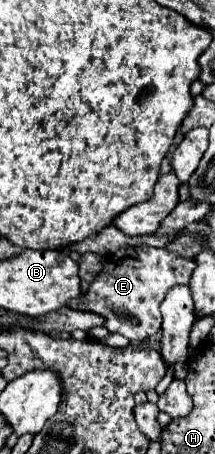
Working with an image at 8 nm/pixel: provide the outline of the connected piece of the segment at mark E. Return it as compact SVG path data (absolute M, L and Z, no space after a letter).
M137 246L135 256L119 256L113 260L107 258L105 268L91 282L87 294L71 300L67 306L105 316L105 328L109 332L125 336L131 344L139 344L161 328L159 304L163 302L169 288L177 284L189 284L193 268L193 258L177 256L165 248Z

